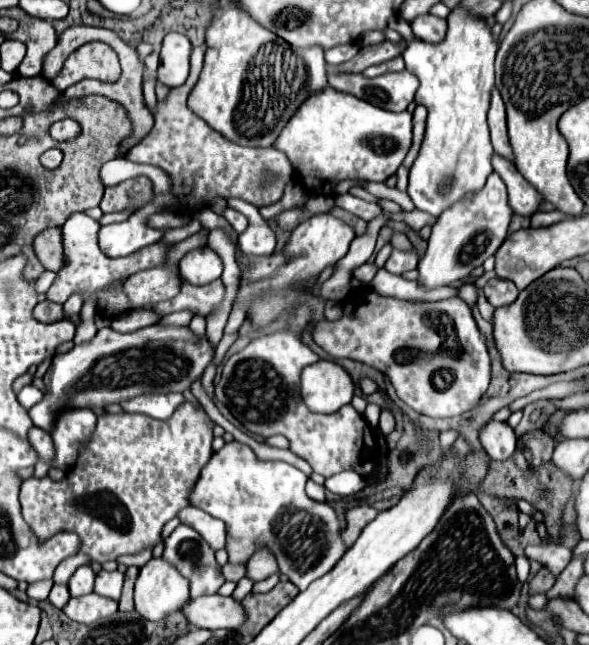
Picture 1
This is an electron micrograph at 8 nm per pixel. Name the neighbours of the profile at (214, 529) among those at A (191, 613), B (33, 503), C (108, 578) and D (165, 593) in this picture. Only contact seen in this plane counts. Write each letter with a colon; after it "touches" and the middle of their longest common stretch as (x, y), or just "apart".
A: apart
B: touches (180, 510)
C: apart
D: apart

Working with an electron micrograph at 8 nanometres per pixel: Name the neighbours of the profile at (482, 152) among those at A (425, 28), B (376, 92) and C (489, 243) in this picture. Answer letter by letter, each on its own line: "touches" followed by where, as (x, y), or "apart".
A: touches (425, 40)
B: touches (417, 81)
C: touches (466, 196)

